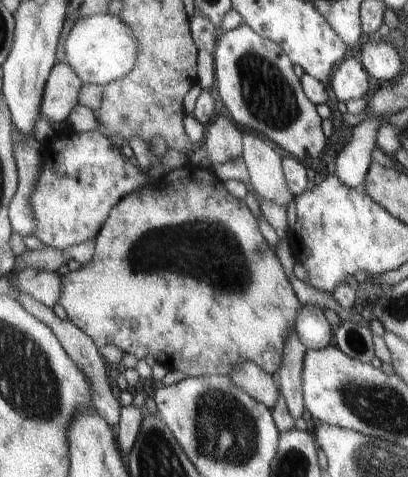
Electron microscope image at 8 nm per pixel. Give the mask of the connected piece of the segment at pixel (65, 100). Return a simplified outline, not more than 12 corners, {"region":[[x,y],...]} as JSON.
{"region":[[57,63],[45,88],[42,118],[66,124],[84,83]]}

